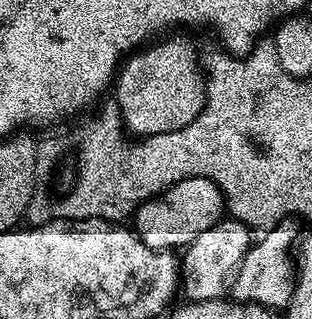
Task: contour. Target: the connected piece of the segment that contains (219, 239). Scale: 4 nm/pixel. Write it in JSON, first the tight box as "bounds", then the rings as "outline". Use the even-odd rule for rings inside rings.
{"bounds":[182,217,254,303],"outline":[[[231,217],[221,218],[220,222],[210,225],[210,229],[206,229],[206,233],[198,233],[198,237],[194,237],[192,244],[183,248],[182,251],[182,295],[185,295],[184,299],[201,303],[211,299],[225,298],[231,292],[234,281],[238,277],[238,269],[253,242],[254,235],[250,228]]]}

